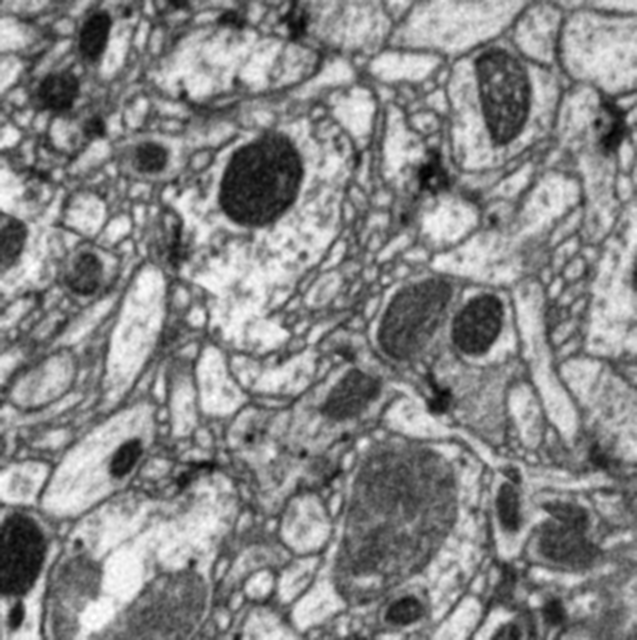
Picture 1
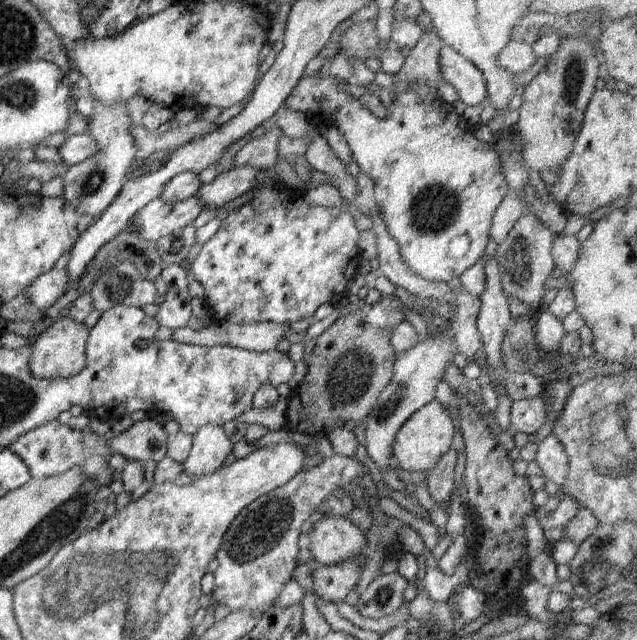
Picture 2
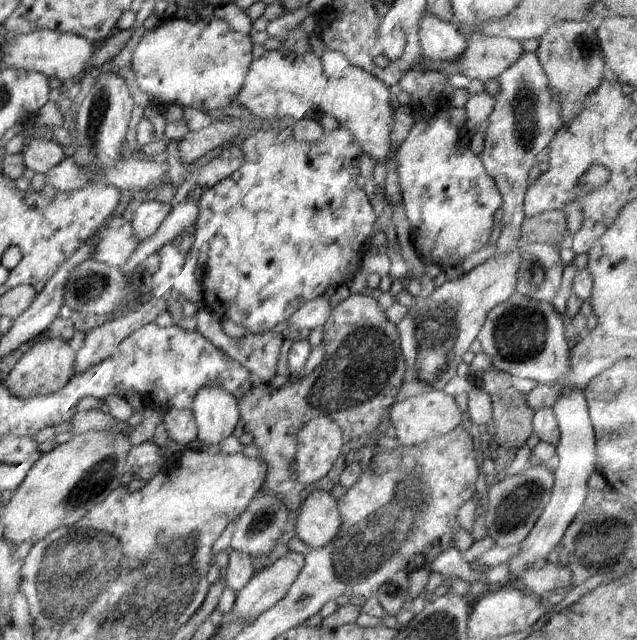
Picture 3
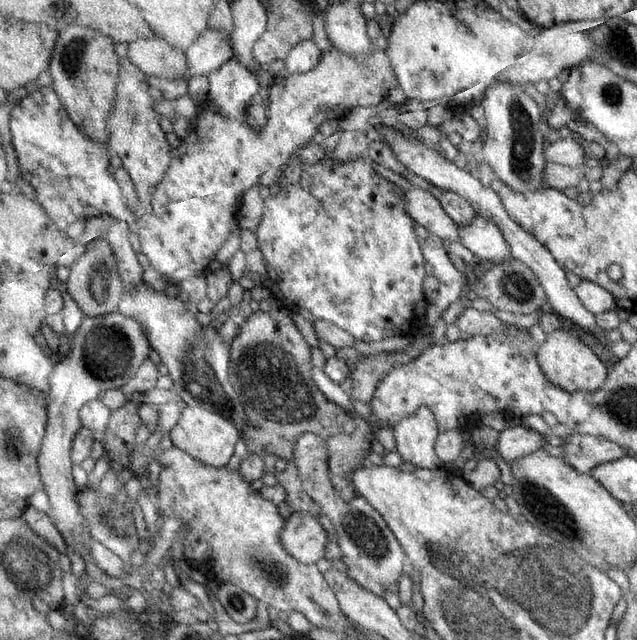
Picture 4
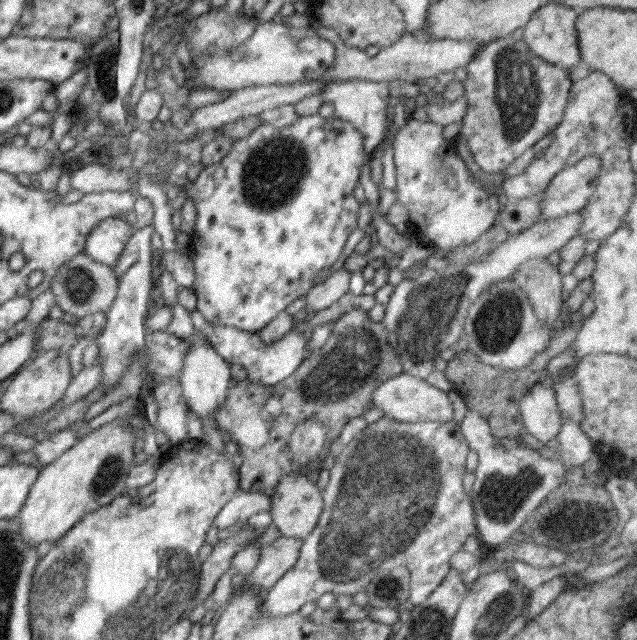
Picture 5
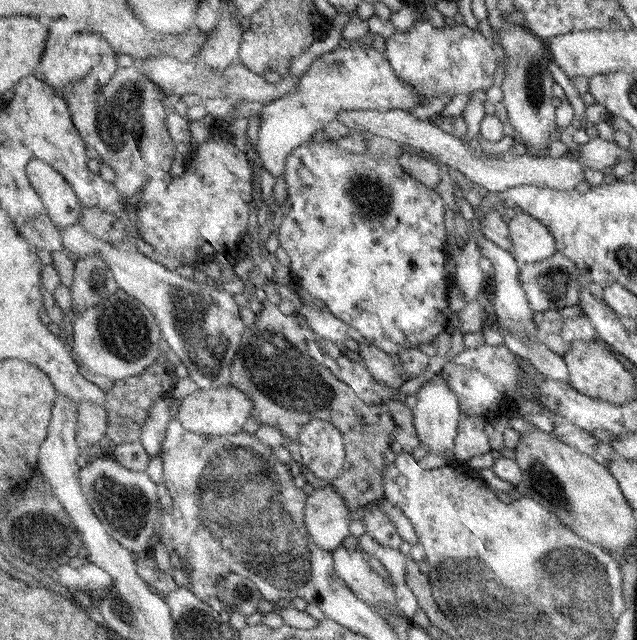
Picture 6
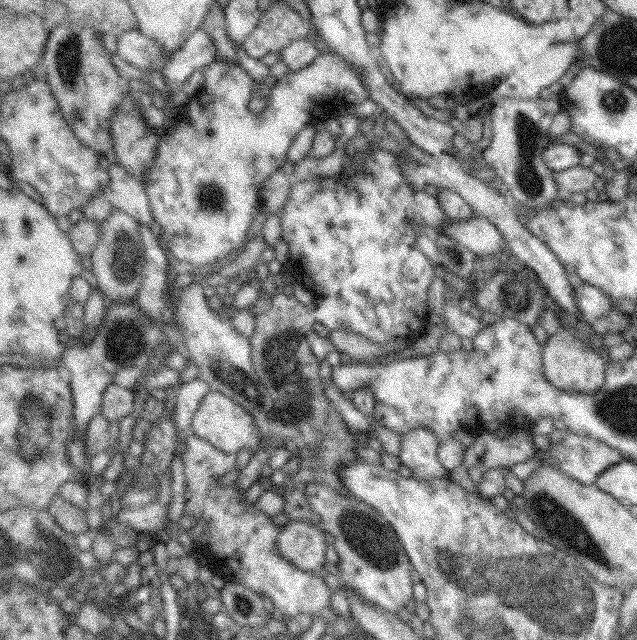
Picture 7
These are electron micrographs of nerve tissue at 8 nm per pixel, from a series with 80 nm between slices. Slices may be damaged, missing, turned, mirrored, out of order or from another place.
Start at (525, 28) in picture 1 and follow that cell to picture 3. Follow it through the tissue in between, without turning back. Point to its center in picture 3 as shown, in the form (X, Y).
(570, 53)

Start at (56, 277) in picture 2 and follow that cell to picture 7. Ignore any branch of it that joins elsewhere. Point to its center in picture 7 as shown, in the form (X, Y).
(593, 304)

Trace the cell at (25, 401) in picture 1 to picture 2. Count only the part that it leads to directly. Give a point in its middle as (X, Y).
(61, 353)

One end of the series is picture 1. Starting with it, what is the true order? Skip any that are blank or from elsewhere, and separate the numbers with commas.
1, 5, 6, 3, 4, 7, 2

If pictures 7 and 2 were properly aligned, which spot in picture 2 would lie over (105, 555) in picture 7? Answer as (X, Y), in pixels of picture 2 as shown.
(539, 565)

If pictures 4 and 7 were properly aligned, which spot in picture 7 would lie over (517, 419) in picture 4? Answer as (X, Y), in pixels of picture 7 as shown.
(522, 423)

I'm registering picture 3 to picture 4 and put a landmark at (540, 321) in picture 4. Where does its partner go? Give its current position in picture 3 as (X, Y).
(75, 324)

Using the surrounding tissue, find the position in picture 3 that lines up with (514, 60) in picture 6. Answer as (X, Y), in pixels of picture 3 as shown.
(120, 61)

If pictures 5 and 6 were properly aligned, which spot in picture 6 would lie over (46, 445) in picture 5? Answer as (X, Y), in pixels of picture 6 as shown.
(597, 438)

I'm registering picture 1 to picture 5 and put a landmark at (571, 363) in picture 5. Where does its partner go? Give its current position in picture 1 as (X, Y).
(558, 370)

